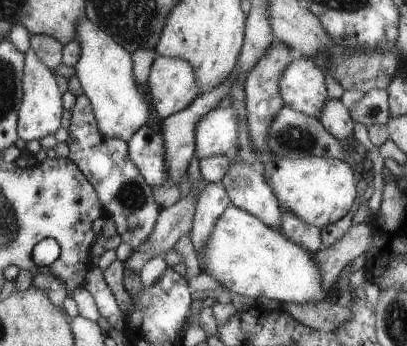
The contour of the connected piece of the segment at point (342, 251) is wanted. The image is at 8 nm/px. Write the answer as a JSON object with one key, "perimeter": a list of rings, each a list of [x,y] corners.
{"perimeter":[[[368,222],[353,224],[341,240],[337,240],[327,248],[322,246],[321,250],[314,254],[313,260],[319,268],[323,290],[327,296],[331,294],[341,270],[360,254],[367,252],[371,244],[371,236],[373,236],[373,230]]]}

